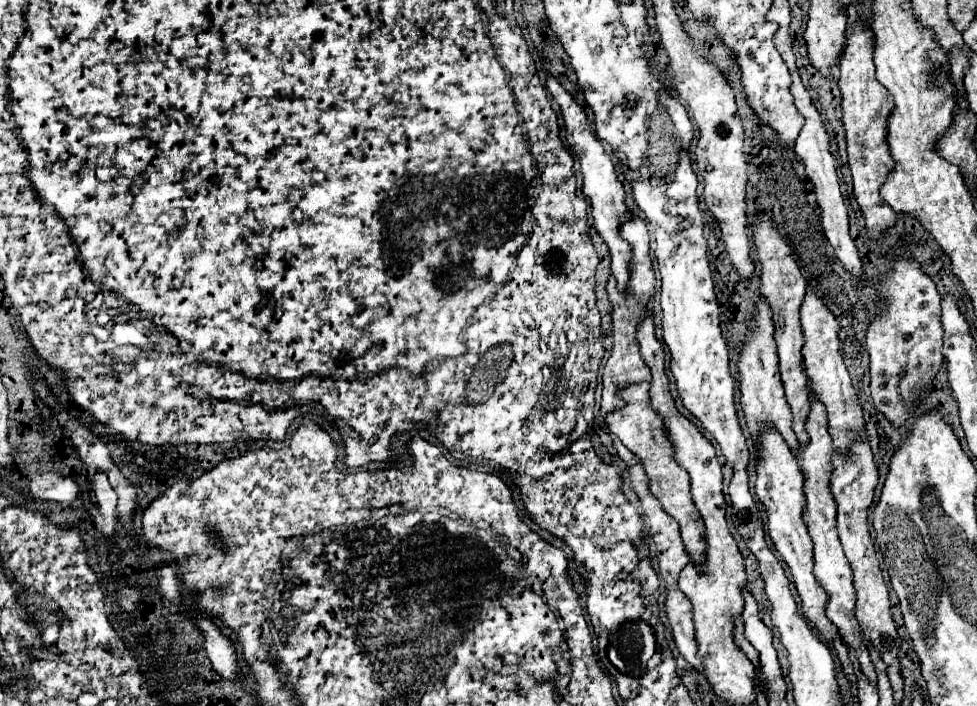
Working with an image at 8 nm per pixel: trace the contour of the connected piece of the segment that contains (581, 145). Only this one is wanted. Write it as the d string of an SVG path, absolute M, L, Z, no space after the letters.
M548 77L548 91L552 93L554 101L560 105L562 109L562 117L564 117L564 129L566 129L566 143L568 147L576 153L580 165L582 165L582 175L584 175L584 195L590 199L590 205L592 205L592 217L594 217L594 227L596 231L600 233L600 237L604 239L604 243L608 245L610 249L610 255L612 255L612 275L618 283L618 289L624 291L628 289L628 281L630 281L630 263L632 263L632 247L628 241L624 241L618 231L620 227L630 221L632 217L626 217L628 209L624 205L624 187L622 183L618 181L616 177L616 171L614 171L614 163L610 161L610 155L604 151L602 143L598 137L592 135L592 129L590 129L590 123L586 119L586 113L584 109L574 101L574 97L554 79L554 77Z

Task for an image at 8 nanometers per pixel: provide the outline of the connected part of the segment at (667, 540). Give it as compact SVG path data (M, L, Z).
M636 465L636 467L630 467L628 471L630 471L632 489L638 493L640 503L642 503L642 509L644 509L644 515L646 515L646 519L648 519L648 533L650 533L654 545L656 545L656 557L658 557L658 567L660 567L658 573L660 573L662 581L666 583L666 589L668 589L668 591L680 593L680 589L678 589L678 577L680 577L680 571L688 565L690 559L688 559L688 553L686 553L686 549L684 549L684 543L682 543L682 539L680 539L678 521L676 521L674 517L670 517L670 515L662 509L660 501L650 493L650 489L648 489L648 477L646 477L644 467L642 467L642 465Z

